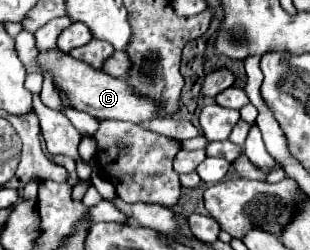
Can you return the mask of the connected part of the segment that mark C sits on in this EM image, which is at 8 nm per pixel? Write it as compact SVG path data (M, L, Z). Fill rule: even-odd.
M49 49L39 51L37 63L41 69L49 71L53 77L53 85L59 89L59 93L65 93L69 105L77 111L85 111L97 119L119 119L119 121L131 121L141 123L155 117L157 107L149 99L141 99L125 85L119 77L109 77L107 73L93 69L91 65L85 65L83 61L77 61L69 53L63 53L61 49Z

